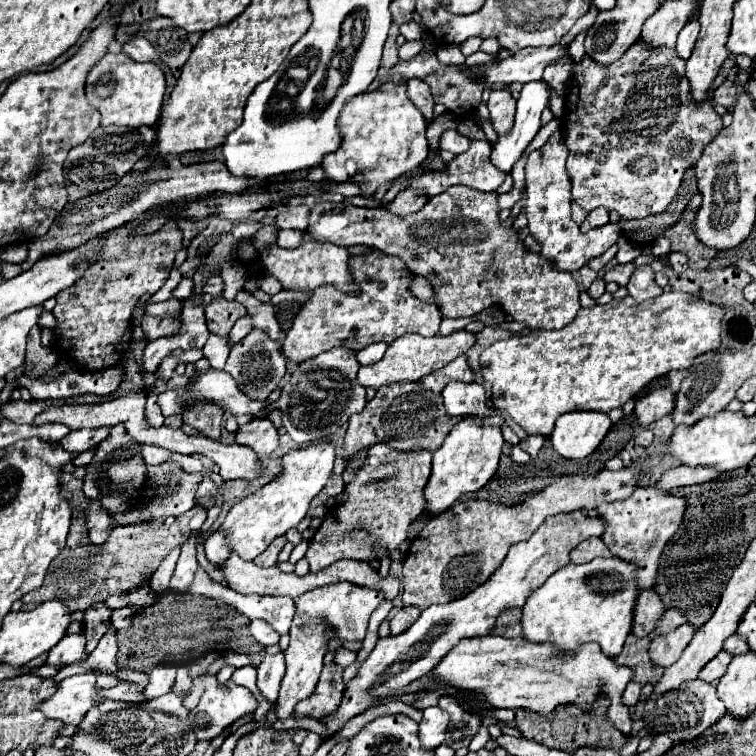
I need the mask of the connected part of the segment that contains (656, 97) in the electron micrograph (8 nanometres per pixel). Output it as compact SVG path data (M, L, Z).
M640 42L628 48L628 52L610 66L596 64L588 56L580 64L574 64L576 74L566 92L564 124L560 124L560 130L570 148L566 166L572 178L572 198L586 212L604 206L616 210L622 218L660 214L676 196L684 172L698 162L706 144L724 128L712 108L712 98L704 104L692 100L684 66L686 62L678 58L676 50L662 48L648 52Z

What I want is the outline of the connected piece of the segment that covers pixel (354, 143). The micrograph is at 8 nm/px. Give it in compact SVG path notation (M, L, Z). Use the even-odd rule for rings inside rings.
M386 82L374 92L356 94L340 112L342 146L322 160L322 168L330 180L346 182L348 174L344 164L346 160L354 160L360 166L360 172L352 182L362 188L364 196L372 196L382 184L412 172L426 160L426 126L422 112L416 110L406 94L406 84Z

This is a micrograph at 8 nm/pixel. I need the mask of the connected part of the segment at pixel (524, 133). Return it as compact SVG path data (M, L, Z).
M542 80L524 84L520 98L518 98L514 128L508 134L498 136L498 142L492 146L490 160L502 172L510 174L514 162L524 154L532 138L542 128L540 114L548 104L548 96L550 96L548 84Z

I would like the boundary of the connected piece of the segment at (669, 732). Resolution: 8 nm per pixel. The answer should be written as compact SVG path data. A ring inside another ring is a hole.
M700 678L686 680L680 688L668 690L668 692L664 692L664 696L658 696L656 712L652 714L654 722L652 722L652 726L644 728L640 732L640 736L664 732L666 736L672 736L672 740L676 744L690 742L698 736L702 736L702 732L706 732L706 728L716 724L716 720L720 720L720 716L724 716L724 714L726 714L726 708L724 708L724 702L716 696L714 684L704 682Z

